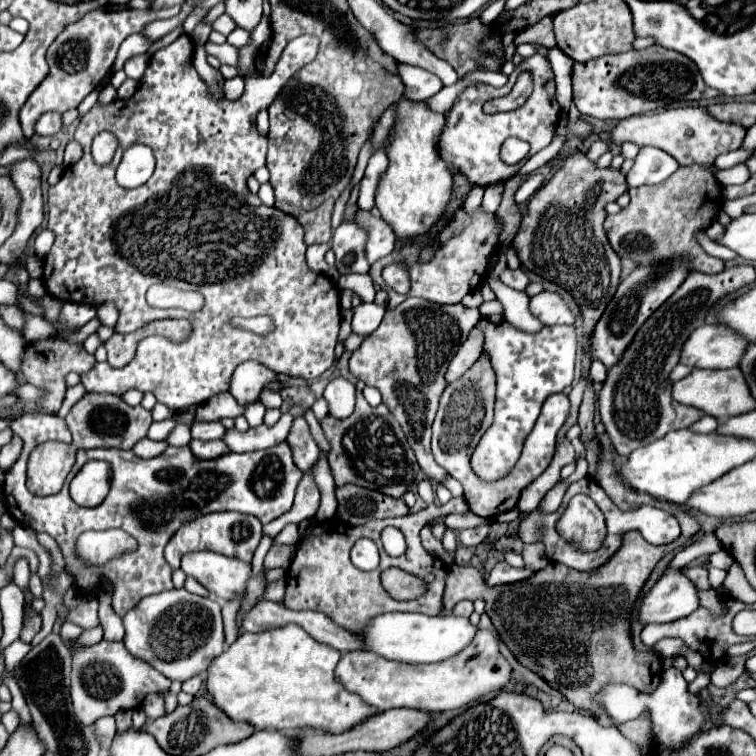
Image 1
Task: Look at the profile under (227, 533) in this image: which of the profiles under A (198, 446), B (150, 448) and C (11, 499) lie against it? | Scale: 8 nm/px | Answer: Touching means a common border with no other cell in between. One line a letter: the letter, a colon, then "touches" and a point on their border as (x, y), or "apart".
A: apart
B: apart
C: touches (199, 516)

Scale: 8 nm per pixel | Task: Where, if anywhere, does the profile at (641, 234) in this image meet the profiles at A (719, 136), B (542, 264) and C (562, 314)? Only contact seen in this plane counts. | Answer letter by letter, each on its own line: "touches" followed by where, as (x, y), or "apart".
A: touches (696, 163)
B: touches (609, 240)
C: apart

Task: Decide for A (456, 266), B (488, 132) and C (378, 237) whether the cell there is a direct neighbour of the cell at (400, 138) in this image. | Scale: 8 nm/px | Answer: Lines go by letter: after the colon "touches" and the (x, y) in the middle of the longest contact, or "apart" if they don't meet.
A: touches (408, 241)
B: touches (438, 144)
C: touches (391, 228)

